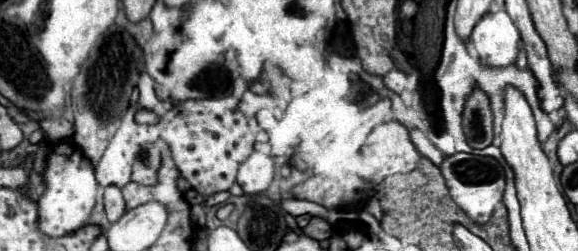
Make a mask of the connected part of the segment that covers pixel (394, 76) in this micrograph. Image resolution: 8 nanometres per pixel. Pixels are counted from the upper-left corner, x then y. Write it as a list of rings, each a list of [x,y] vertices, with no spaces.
[[[393,69],[393,71],[389,71],[389,73],[383,77],[383,81],[385,81],[385,85],[387,85],[389,89],[393,89],[395,93],[401,93],[401,91],[405,89],[405,85],[407,85],[407,73],[403,73],[403,71],[399,71],[399,69]]]

